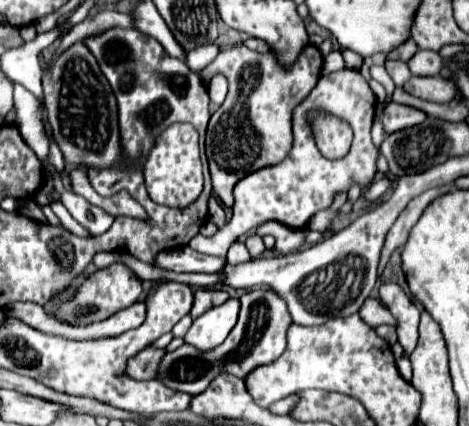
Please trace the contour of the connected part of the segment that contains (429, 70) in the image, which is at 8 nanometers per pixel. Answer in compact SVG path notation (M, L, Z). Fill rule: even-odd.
M419 49L409 61L409 69L413 75L439 75L439 71L443 69L443 59L435 51Z

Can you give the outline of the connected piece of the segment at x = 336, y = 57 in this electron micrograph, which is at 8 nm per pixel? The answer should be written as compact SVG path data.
M333 49L325 59L323 59L323 73L335 73L345 67L345 61L341 57L339 49Z

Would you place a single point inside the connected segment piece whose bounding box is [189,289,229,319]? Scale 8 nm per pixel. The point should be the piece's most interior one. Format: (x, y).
(204, 298)

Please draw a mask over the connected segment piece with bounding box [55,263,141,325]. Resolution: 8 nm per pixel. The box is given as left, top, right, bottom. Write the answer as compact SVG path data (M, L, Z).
M123 263L109 265L105 269L99 269L95 275L91 275L77 291L77 295L67 301L55 315L61 321L73 323L73 325L89 325L95 321L103 321L117 313L123 307L133 305L141 295L141 279Z

